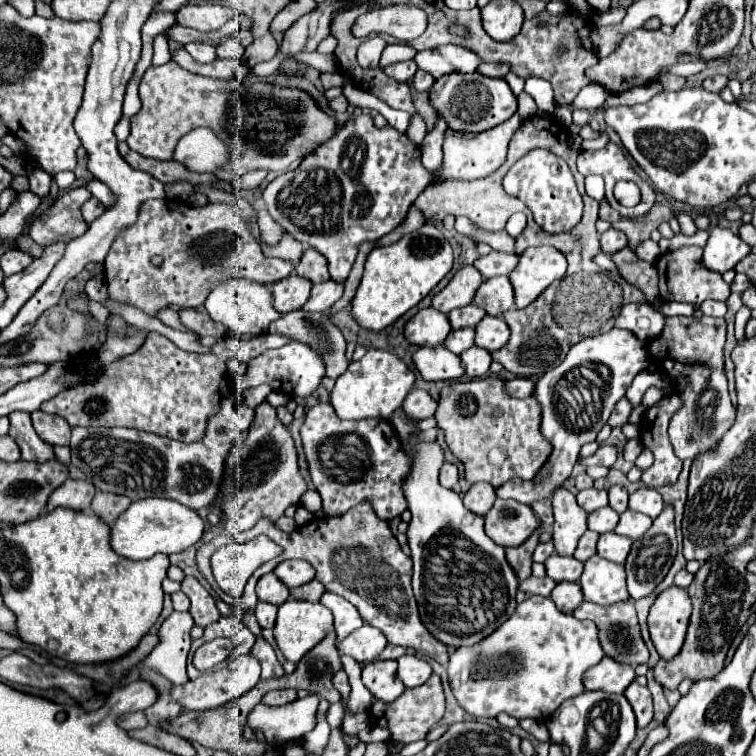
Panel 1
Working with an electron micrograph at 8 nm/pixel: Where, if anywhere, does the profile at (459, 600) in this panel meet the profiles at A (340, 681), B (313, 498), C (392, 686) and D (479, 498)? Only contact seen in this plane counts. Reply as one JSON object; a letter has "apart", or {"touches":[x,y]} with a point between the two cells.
{"A":"apart","B":"apart","C":"apart","D":{"touches":[469,509]}}

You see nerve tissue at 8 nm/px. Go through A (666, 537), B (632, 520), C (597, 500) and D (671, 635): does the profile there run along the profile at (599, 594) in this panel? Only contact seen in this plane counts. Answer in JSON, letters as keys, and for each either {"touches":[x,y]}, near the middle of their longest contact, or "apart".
{"A":{"touches":[626,582]},"B":"apart","C":"apart","D":"apart"}

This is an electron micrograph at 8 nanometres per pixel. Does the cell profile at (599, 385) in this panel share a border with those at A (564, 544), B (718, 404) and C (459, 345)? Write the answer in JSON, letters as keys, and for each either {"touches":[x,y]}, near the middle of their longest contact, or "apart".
{"A":{"touches":[554,491]},"B":{"touches":[647,353]},"C":"apart"}

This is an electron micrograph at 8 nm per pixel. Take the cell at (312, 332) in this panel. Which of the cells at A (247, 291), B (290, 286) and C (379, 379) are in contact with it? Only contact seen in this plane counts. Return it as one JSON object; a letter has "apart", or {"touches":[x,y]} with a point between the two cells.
{"A":{"touches":[273,322]},"B":{"touches":[291,311]},"C":{"touches":[344,371]}}

